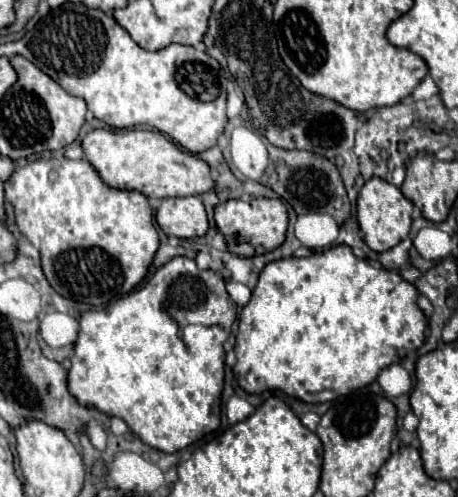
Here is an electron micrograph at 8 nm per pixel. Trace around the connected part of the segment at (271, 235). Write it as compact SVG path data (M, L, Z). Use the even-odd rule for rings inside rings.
M251 198L251 200L227 200L215 208L215 222L227 240L229 252L237 256L259 256L279 248L285 242L289 216L279 198Z

